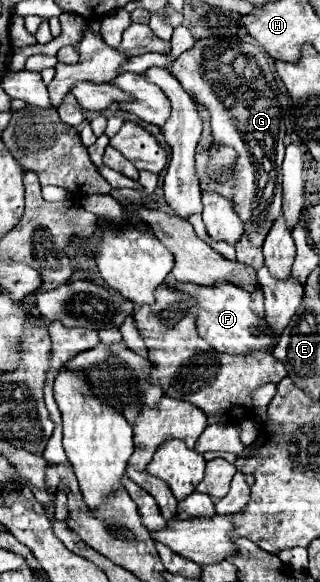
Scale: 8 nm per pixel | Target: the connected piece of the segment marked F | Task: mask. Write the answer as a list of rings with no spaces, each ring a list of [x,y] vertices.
[[[168,275],[166,285],[190,293],[198,299],[198,333],[220,353],[228,355],[256,355],[256,353],[270,353],[276,341],[274,329],[268,325],[264,315],[258,315],[252,309],[252,293],[238,289],[226,281],[218,281],[214,287],[202,287],[194,283],[180,283]]]

